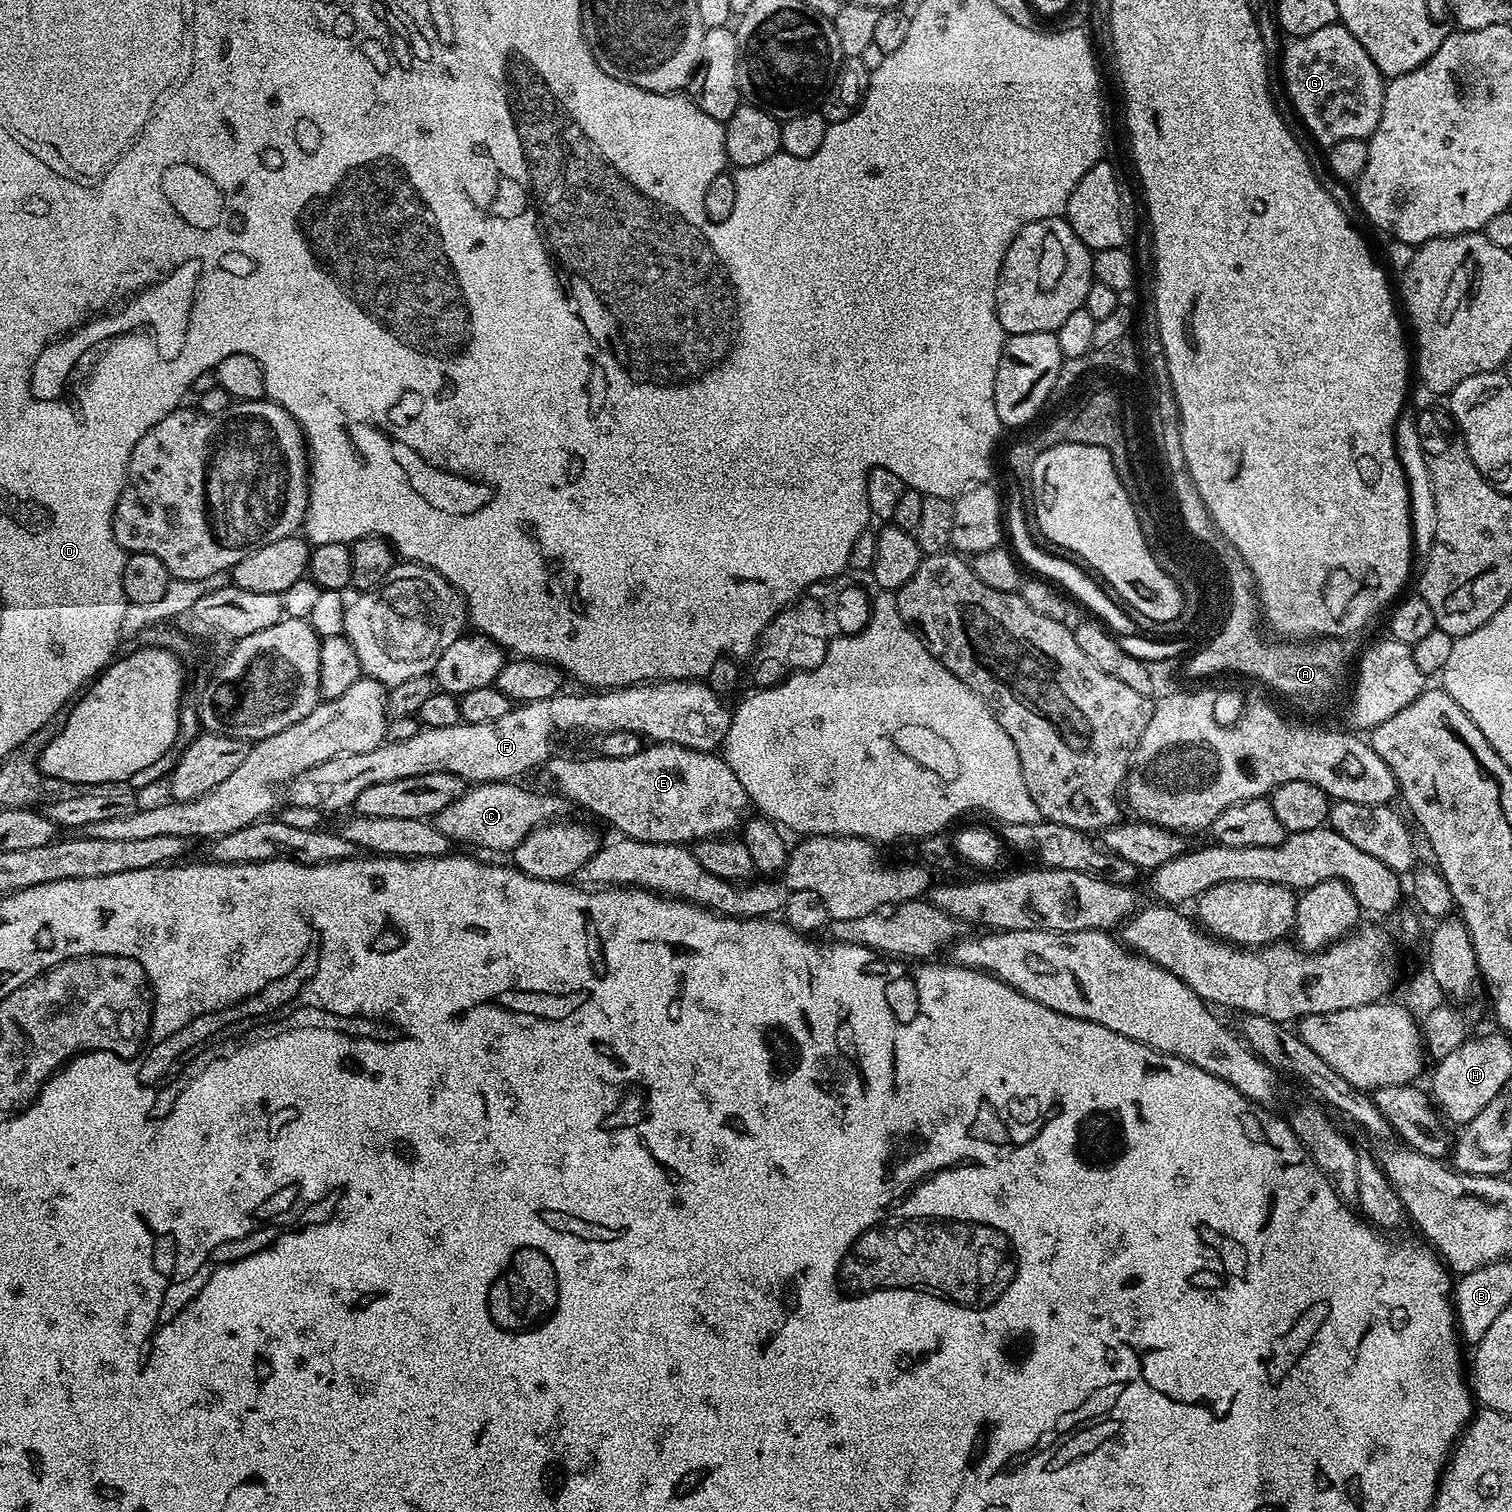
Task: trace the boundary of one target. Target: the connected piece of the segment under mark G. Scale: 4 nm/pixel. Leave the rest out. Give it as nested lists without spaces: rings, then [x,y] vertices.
[[[1337,22],[1330,26],[1322,26],[1322,30],[1314,30],[1314,34],[1297,36],[1291,41],[1292,45],[1285,47],[1282,52],[1284,58],[1284,84],[1288,87],[1288,96],[1300,115],[1299,123],[1307,131],[1317,145],[1331,146],[1338,142],[1346,142],[1346,138],[1367,140],[1378,130],[1378,122],[1382,118],[1382,102],[1384,101],[1384,85],[1386,78],[1374,66],[1370,54],[1362,50],[1362,42],[1350,34],[1344,25]]]

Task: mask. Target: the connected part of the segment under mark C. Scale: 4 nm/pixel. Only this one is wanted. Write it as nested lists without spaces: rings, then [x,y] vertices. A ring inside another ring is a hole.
[[[491,780],[489,784],[472,784],[454,802],[450,802],[434,818],[435,826],[455,845],[473,844],[476,848],[489,848],[492,852],[511,853],[535,828],[552,822],[561,815],[561,797],[543,796],[523,788],[520,782]]]

